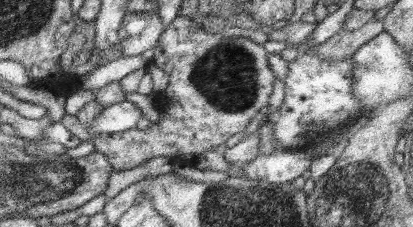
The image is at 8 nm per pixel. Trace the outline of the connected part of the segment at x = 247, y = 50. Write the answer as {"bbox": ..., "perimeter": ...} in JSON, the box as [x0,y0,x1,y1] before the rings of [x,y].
{"bbox":[92,16,275,170],"perimeter":[[[185,16],[175,18],[173,22],[171,22],[171,25],[164,30],[163,34],[161,34],[158,46],[151,51],[153,63],[161,68],[161,70],[164,70],[167,80],[169,81],[165,91],[153,93],[156,108],[160,112],[159,121],[153,123],[152,126],[149,126],[149,128],[145,130],[135,128],[125,130],[124,132],[97,132],[97,136],[92,138],[94,147],[97,152],[101,152],[101,154],[105,154],[105,156],[107,156],[112,168],[115,170],[131,170],[132,168],[147,162],[147,160],[155,158],[155,156],[169,156],[176,163],[200,163],[204,152],[207,152],[207,150],[215,150],[217,146],[221,146],[221,144],[227,142],[227,140],[229,140],[231,136],[235,136],[237,132],[243,132],[243,130],[249,126],[249,122],[255,118],[256,114],[259,113],[263,107],[269,106],[269,99],[271,99],[271,92],[273,92],[275,76],[271,68],[269,68],[269,62],[267,62],[268,54],[269,52],[266,50],[266,46],[257,44],[257,42],[253,42],[253,40],[249,38],[224,37],[223,34],[210,34],[204,30],[198,21],[193,21]]]}

